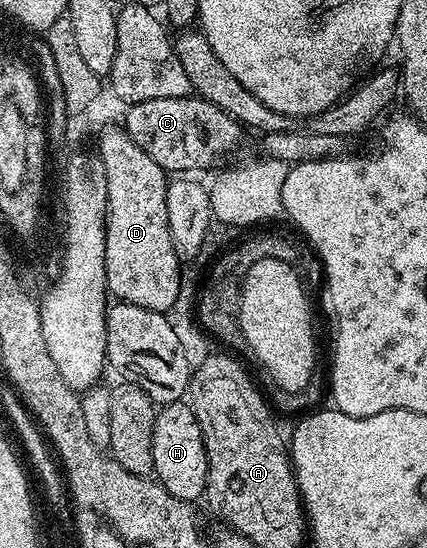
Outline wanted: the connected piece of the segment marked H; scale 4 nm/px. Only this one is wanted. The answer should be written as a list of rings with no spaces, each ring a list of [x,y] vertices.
[[[187,402],[165,403],[156,412],[154,421],[154,465],[155,478],[174,497],[196,501],[204,495],[208,483],[208,462],[202,429]]]

